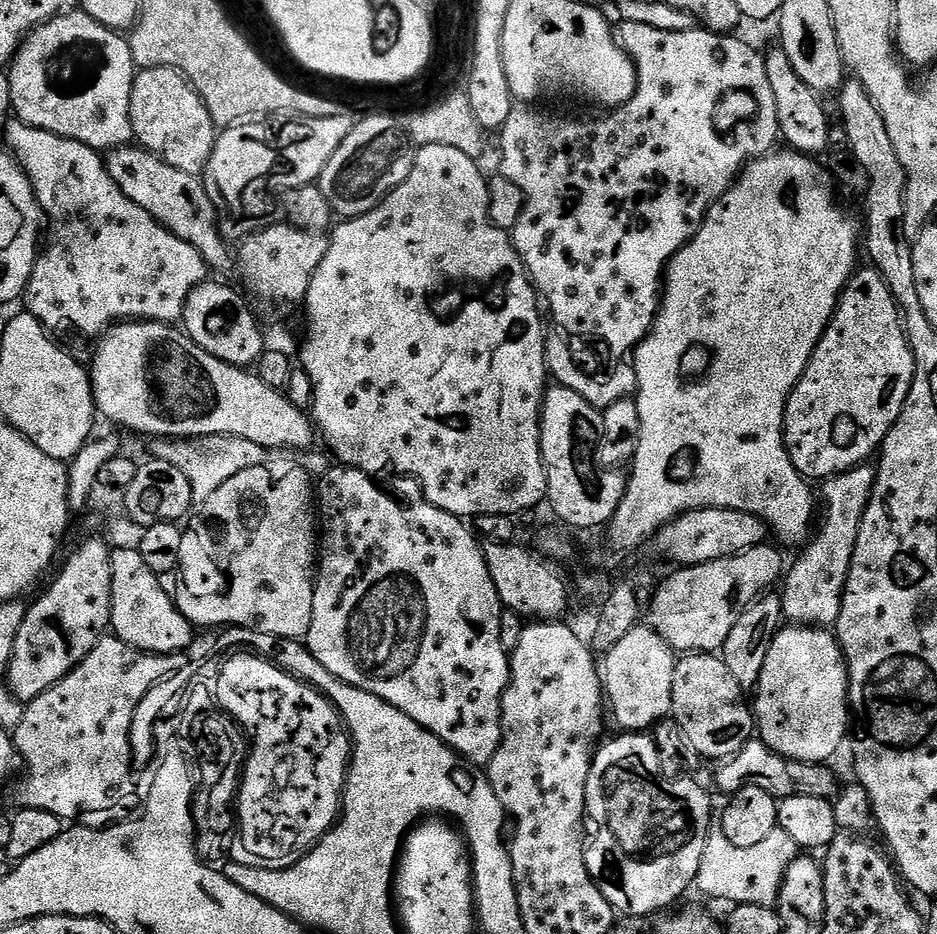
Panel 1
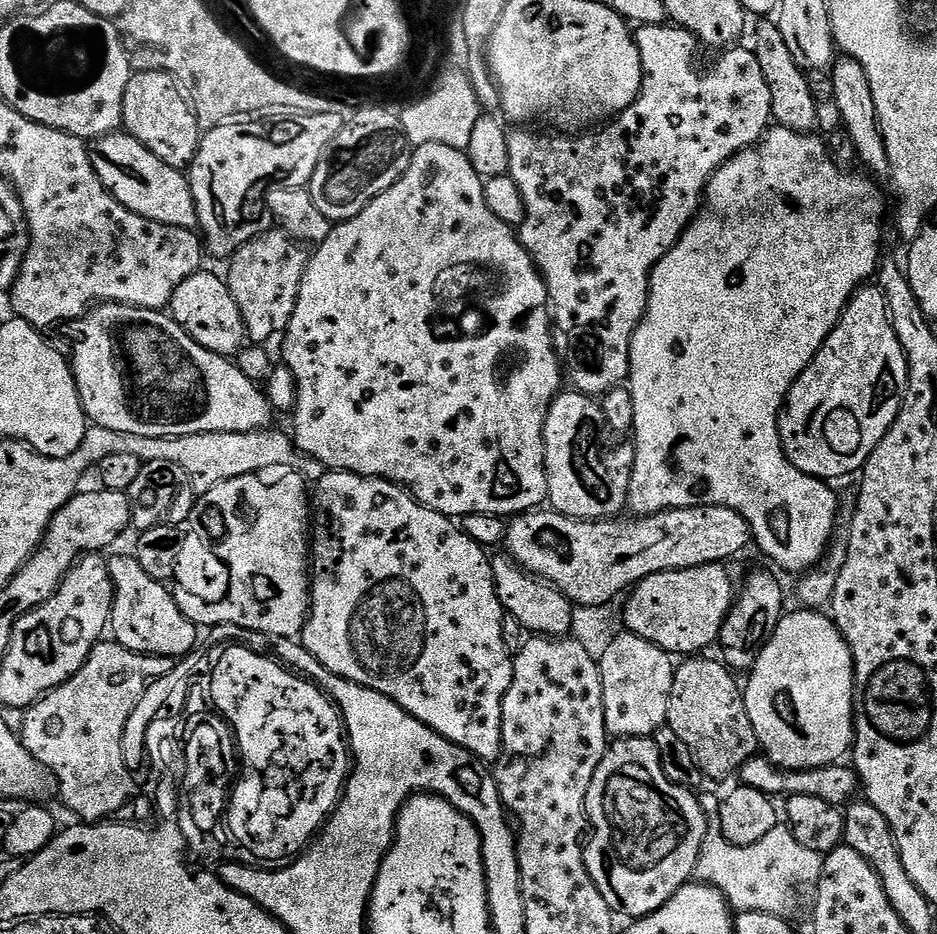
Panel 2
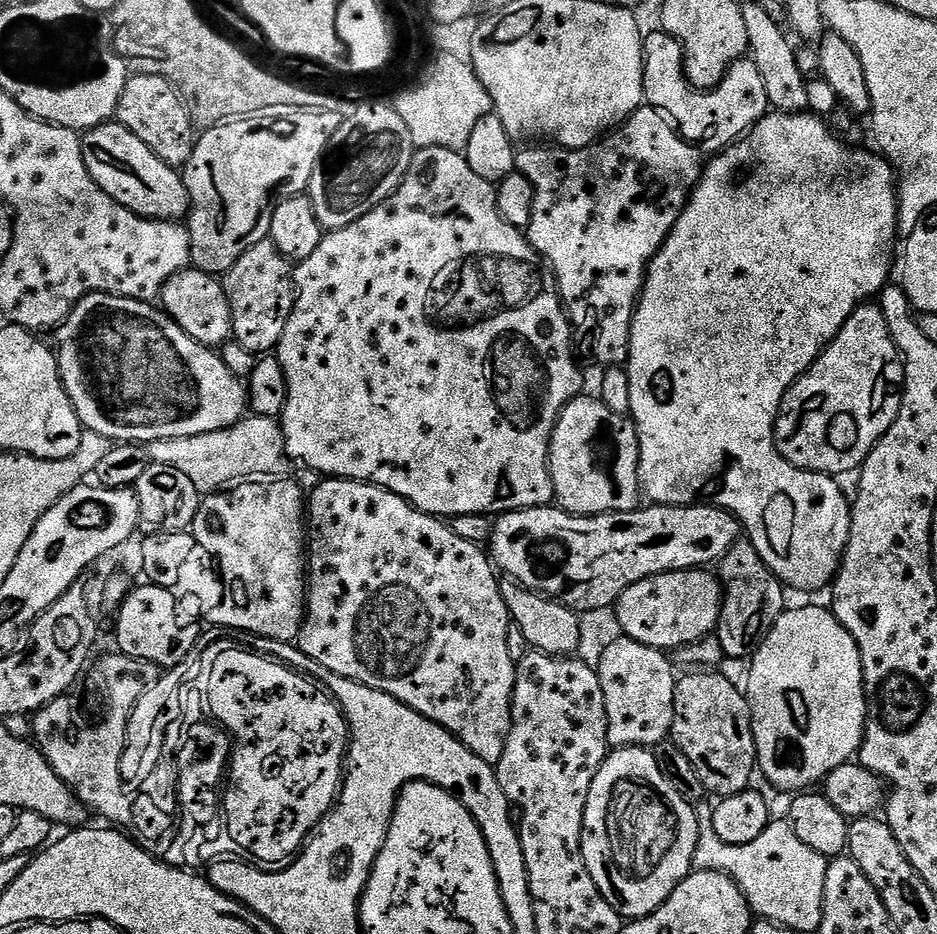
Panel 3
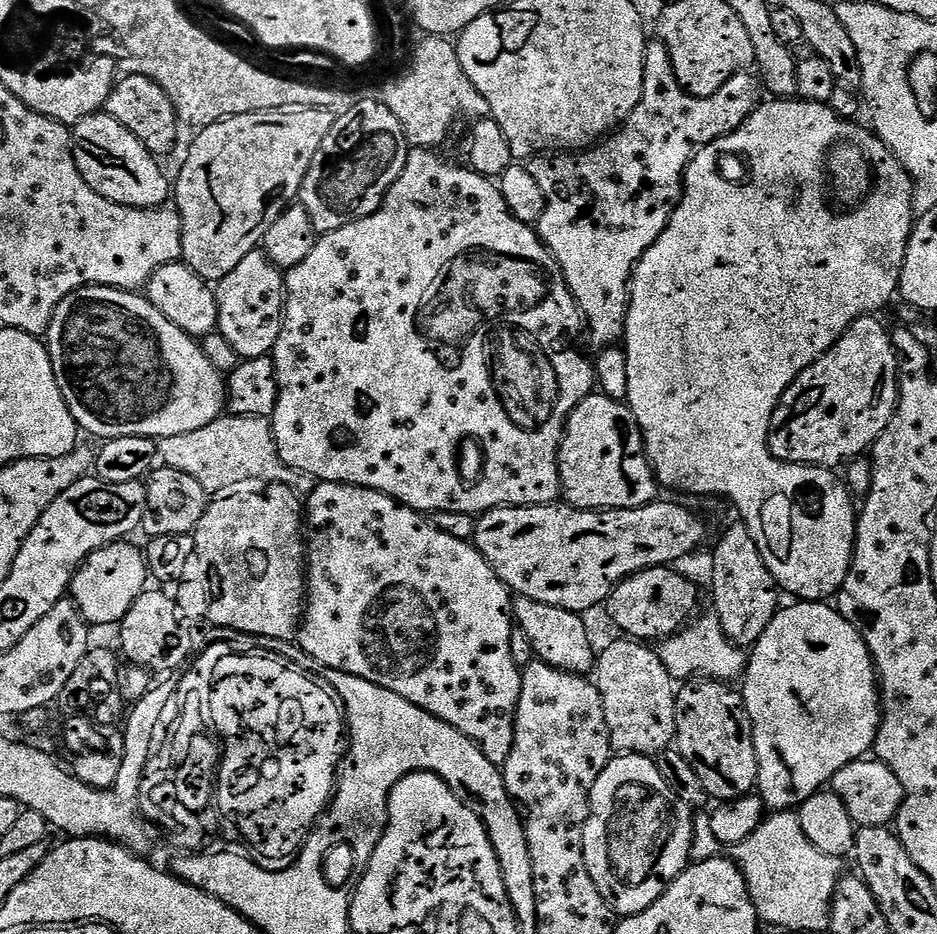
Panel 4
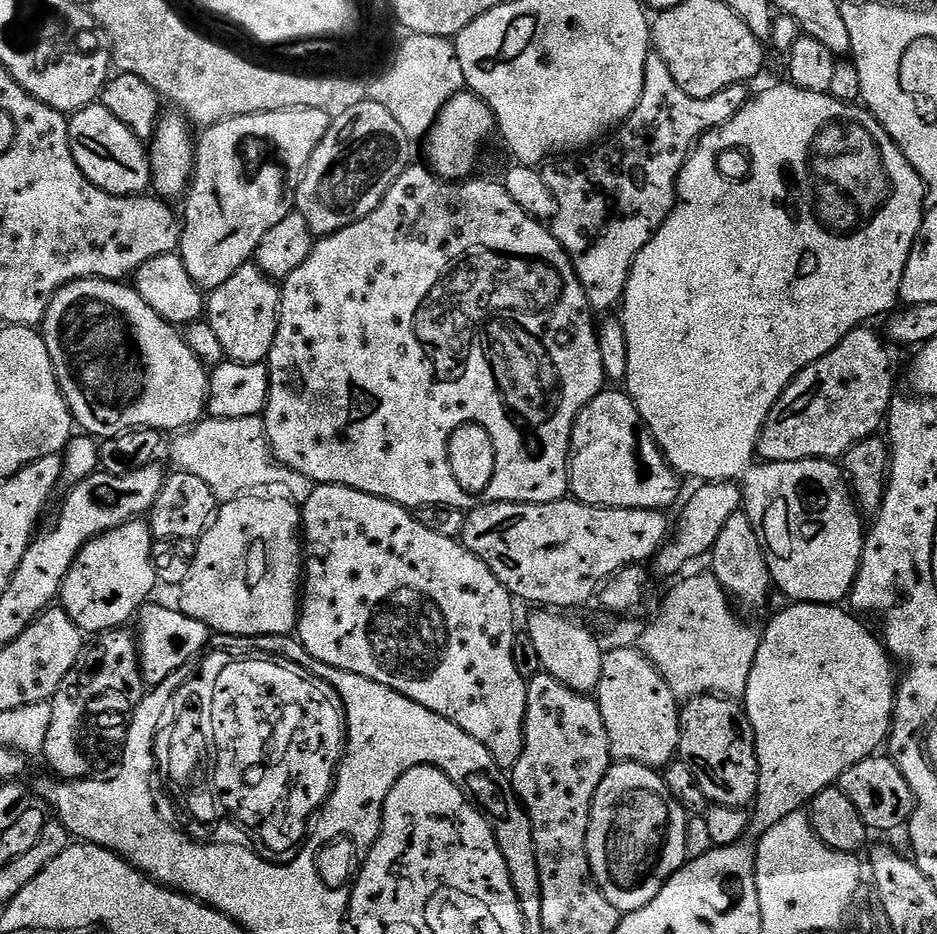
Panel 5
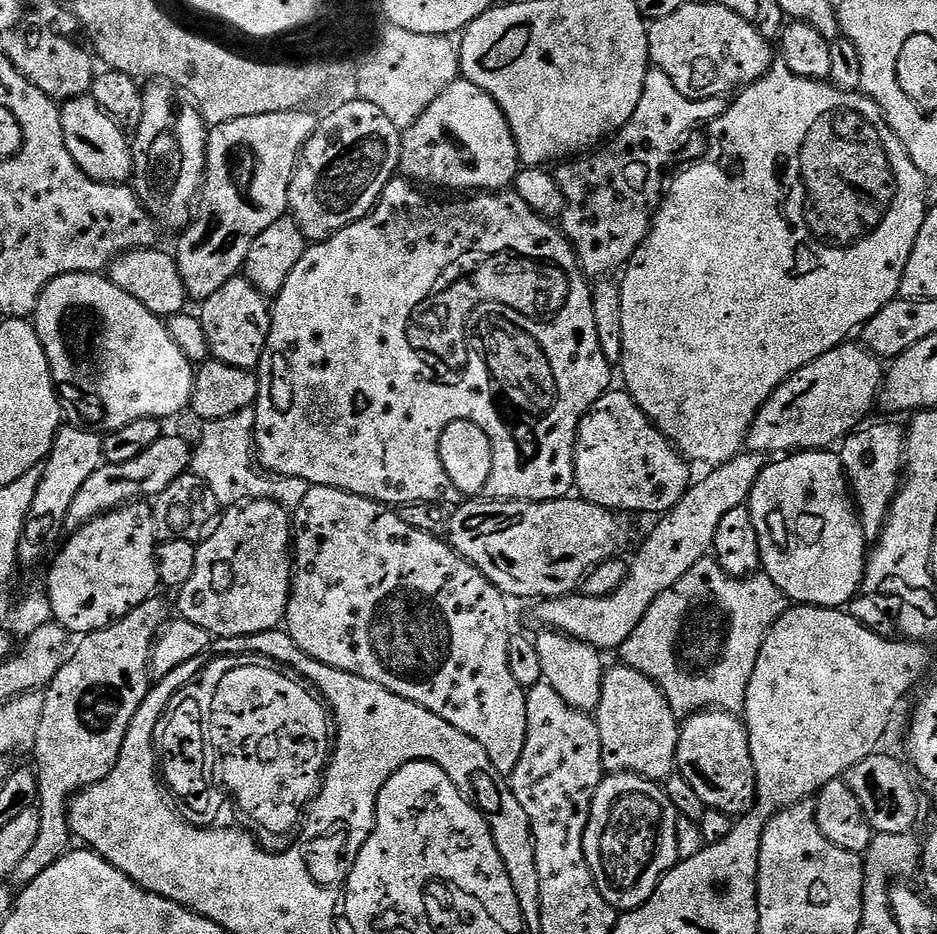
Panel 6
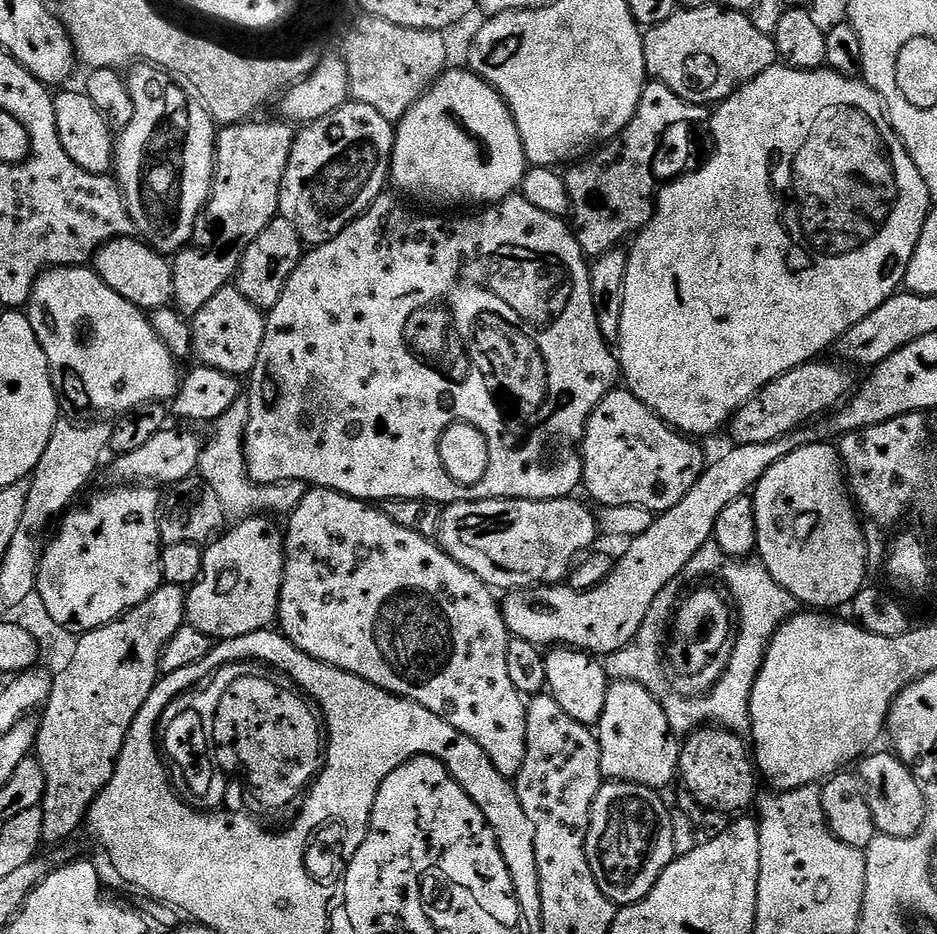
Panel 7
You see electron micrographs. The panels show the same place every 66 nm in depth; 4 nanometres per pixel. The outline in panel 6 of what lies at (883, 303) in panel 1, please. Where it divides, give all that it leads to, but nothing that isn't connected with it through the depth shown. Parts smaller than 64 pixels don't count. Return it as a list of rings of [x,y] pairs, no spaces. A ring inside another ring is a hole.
[[[845,342],[839,344],[834,350],[830,350],[826,354],[822,354],[822,358],[814,358],[814,362],[810,362],[806,366],[802,366],[802,370],[795,372],[795,374],[790,377],[789,380],[782,382],[775,388],[775,390],[772,391],[767,402],[763,404],[762,407],[760,407],[756,412],[756,417],[752,420],[752,426],[748,429],[748,439],[746,444],[751,451],[761,454],[769,454],[768,452],[784,452],[780,454],[792,454],[788,452],[808,452],[811,450],[811,448],[828,448],[831,446],[831,444],[836,446],[843,441],[845,436],[849,435],[849,433],[851,433],[853,430],[859,429],[861,425],[863,425],[865,421],[869,419],[869,417],[867,418],[868,411],[870,411],[874,406],[877,407],[878,397],[886,375],[886,368],[885,365],[880,365],[883,364],[881,357],[878,357],[873,352],[868,351],[868,349],[864,347],[863,343],[852,343],[853,342]]]

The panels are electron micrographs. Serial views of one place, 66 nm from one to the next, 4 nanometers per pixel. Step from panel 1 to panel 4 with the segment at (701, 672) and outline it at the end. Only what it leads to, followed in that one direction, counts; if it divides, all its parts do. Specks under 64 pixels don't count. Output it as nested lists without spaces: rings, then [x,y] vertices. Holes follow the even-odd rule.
[[[707,678],[697,679],[695,682],[688,682],[683,685],[676,693],[676,739],[674,741],[675,751],[682,754],[682,758],[686,758],[686,762],[690,762],[690,766],[694,766],[694,774],[698,774],[698,778],[702,778],[702,786],[708,792],[709,797],[713,801],[723,802],[725,800],[737,800],[743,796],[749,795],[757,787],[756,779],[758,778],[758,758],[754,750],[754,734],[752,733],[752,723],[748,717],[748,711],[744,708],[744,698],[739,691],[736,692],[727,683],[719,680],[709,680]]]

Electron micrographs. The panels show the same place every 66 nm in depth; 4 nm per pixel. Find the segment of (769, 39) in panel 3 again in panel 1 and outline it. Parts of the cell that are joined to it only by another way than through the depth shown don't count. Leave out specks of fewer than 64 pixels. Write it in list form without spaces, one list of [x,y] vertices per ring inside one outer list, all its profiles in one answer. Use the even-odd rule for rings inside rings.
[[[773,46],[764,56],[766,66],[766,78],[770,78],[770,91],[774,94],[774,107],[778,110],[778,126],[780,134],[785,144],[793,152],[803,152],[805,156],[813,158],[829,151],[828,130],[830,118],[824,109],[821,97],[802,78],[798,78],[798,73],[794,66],[790,66],[790,58],[786,58],[783,48]]]

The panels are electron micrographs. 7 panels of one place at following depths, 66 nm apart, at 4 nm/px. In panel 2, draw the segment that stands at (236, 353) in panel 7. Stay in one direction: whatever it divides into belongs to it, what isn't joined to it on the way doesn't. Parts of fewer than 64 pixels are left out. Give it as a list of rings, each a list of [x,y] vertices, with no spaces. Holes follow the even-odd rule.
[[[283,230],[265,232],[231,257],[226,283],[230,294],[234,294],[234,302],[238,302],[247,339],[253,345],[267,345],[267,340],[275,336],[277,339],[288,328],[309,259],[309,253]]]

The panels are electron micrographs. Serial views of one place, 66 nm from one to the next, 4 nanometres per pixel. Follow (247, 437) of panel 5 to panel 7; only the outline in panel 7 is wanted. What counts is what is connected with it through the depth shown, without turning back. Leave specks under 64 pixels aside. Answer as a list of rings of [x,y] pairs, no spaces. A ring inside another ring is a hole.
[[[241,398],[234,402],[234,406],[230,406],[230,410],[226,410],[226,414],[215,420],[213,428],[216,429],[212,437],[206,440],[200,455],[198,475],[209,484],[214,494],[218,494],[218,500],[229,517],[247,518],[257,514],[287,517],[296,509],[298,502],[302,502],[309,485],[301,480],[289,480],[287,484],[258,484],[250,478],[244,462],[244,431],[249,418],[250,406],[247,399]]]

